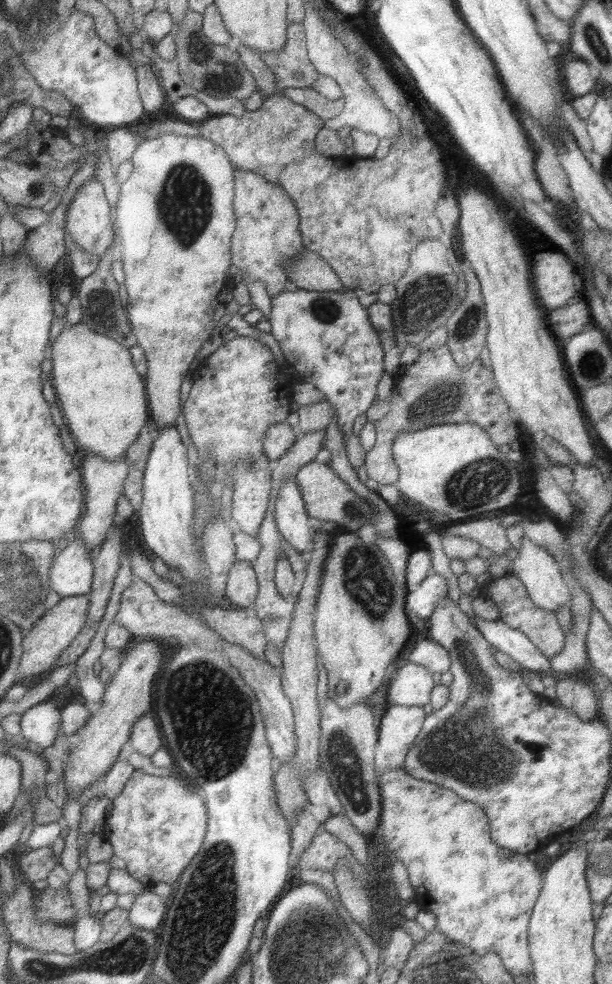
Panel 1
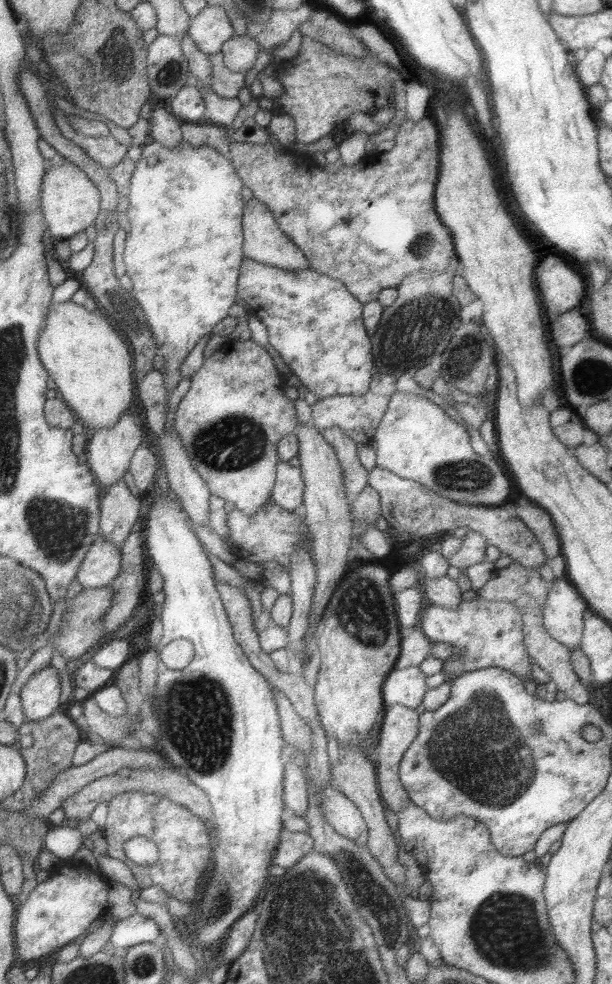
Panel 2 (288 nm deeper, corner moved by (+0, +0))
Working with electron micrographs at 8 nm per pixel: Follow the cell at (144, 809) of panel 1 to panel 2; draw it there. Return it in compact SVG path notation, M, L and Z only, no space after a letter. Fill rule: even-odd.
M123 792L123 794L113 796L107 806L109 806L109 812L107 812L107 820L103 826L103 838L107 842L107 856L123 862L131 870L139 888L161 886L169 898L177 902L185 902L185 904L195 904L197 900L195 896L201 888L203 874L205 870L211 868L213 832L209 824L193 816L185 806L179 806L159 794ZM137 836L151 840L159 850L157 862L149 868L135 866L125 858L125 852L123 852L125 842Z

